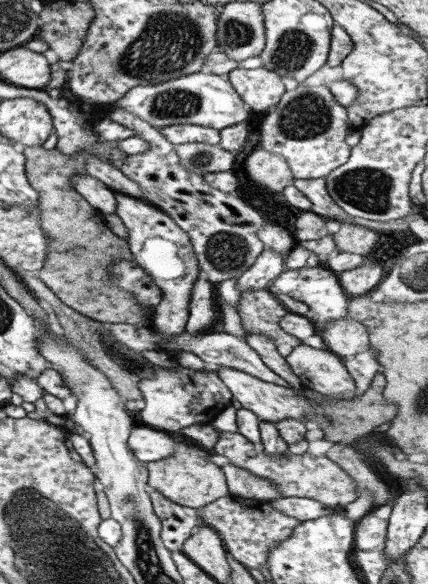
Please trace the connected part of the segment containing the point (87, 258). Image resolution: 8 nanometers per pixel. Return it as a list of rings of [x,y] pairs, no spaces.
[[[98,140],[85,149],[78,150],[72,158],[56,149],[42,146],[21,149],[28,183],[37,191],[39,224],[49,239],[44,266],[36,272],[37,278],[54,292],[58,299],[80,312],[84,317],[106,323],[125,323],[148,326],[150,311],[141,308],[133,293],[113,286],[106,267],[114,262],[133,261],[127,241],[112,233],[104,224],[104,215],[98,213],[71,184],[72,177],[84,169],[84,161],[93,155],[102,161],[118,166],[127,153],[118,149],[118,142]]]

